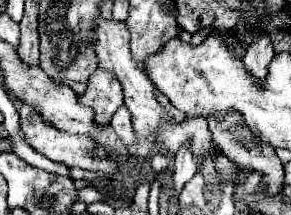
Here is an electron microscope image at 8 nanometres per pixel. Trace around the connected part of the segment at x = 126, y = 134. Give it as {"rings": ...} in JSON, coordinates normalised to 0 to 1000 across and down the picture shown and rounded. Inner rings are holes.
{"rings":[[[426,488],[392,526],[378,581],[385,581],[385,600],[399,609],[405,647],[412,647],[433,684],[447,684],[447,674],[467,665],[467,637],[460,637],[454,581],[447,581],[447,526],[440,526],[440,507],[433,507]]]}

